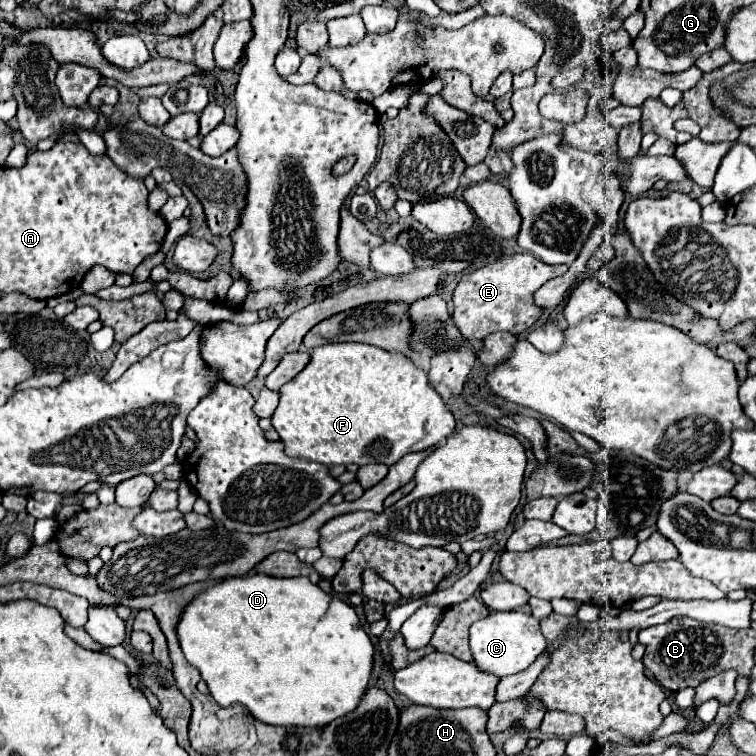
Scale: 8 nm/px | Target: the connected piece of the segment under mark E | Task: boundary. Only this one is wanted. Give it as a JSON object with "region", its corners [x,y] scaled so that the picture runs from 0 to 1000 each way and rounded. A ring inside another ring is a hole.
{"region":[[[685,335],[616,361],[598,388],[601,425],[619,448],[640,448],[656,438],[675,438],[680,443],[701,438],[720,414],[720,409],[706,403],[709,382],[714,382],[720,372],[741,366],[749,358],[749,351],[722,351],[701,335]]]}

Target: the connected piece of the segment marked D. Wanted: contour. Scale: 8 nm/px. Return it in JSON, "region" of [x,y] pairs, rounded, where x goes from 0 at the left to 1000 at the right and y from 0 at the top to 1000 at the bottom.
{"region":[[[323,761],[323,763],[299,763],[291,774],[283,774],[278,779],[272,779],[270,784],[265,784],[241,811],[238,824],[233,829],[235,835],[235,845],[238,845],[238,856],[243,861],[243,869],[249,872],[249,877],[254,877],[257,882],[262,882],[267,898],[272,901],[278,919],[288,927],[288,933],[302,935],[307,930],[320,930],[331,938],[331,943],[354,959],[392,959],[392,962],[423,962],[423,959],[434,959],[434,954],[442,954],[444,948],[460,946],[471,938],[471,933],[479,927],[484,909],[489,903],[492,896],[492,885],[495,885],[495,853],[487,843],[487,837],[479,832],[476,819],[468,808],[468,803],[463,798],[450,795],[447,790],[431,787],[421,774],[410,771],[407,763],[389,763],[389,766],[365,766],[365,763],[354,763],[354,761]]]}

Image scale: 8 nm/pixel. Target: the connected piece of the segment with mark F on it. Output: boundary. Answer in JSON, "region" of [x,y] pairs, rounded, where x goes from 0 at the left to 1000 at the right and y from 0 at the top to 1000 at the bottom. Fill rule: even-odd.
{"region":[[[442,454],[413,462],[410,483],[370,515],[370,536],[360,549],[360,562],[378,586],[378,602],[405,610],[442,615],[521,615],[537,599],[587,589],[601,570],[601,552],[585,525],[566,509],[558,491],[534,467],[513,467],[481,454]]]}

